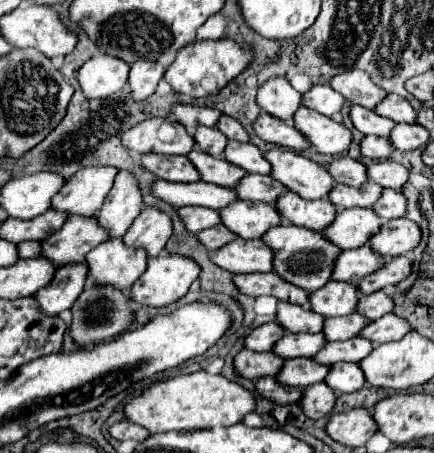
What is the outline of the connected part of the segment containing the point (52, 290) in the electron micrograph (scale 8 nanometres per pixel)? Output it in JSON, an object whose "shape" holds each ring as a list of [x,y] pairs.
{"shape":[[[75,264],[75,268],[59,268],[53,282],[41,288],[35,296],[39,308],[49,316],[69,310],[87,282],[87,264]]]}

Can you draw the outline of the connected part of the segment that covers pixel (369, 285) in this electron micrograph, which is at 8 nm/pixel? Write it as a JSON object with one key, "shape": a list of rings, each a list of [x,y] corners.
{"shape":[[[395,256],[389,258],[389,262],[379,272],[373,272],[371,276],[363,278],[357,286],[361,288],[363,294],[373,294],[377,290],[383,290],[385,286],[399,284],[411,274],[413,274],[413,260],[409,256]]]}

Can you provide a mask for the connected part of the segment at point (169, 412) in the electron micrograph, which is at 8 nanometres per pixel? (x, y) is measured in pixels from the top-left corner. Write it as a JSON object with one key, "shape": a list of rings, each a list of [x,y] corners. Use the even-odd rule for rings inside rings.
{"shape":[[[205,370],[159,382],[145,390],[139,398],[125,406],[127,420],[143,424],[151,434],[169,430],[199,430],[215,426],[233,426],[255,410],[255,394],[225,376],[209,374]]]}

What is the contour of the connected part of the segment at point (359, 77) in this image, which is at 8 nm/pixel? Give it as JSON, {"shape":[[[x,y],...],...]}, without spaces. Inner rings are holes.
{"shape":[[[347,70],[335,76],[331,80],[331,86],[337,92],[341,92],[349,102],[361,104],[369,110],[375,110],[375,104],[379,104],[379,100],[385,100],[389,96],[367,76],[367,72],[359,72],[359,70]]]}

